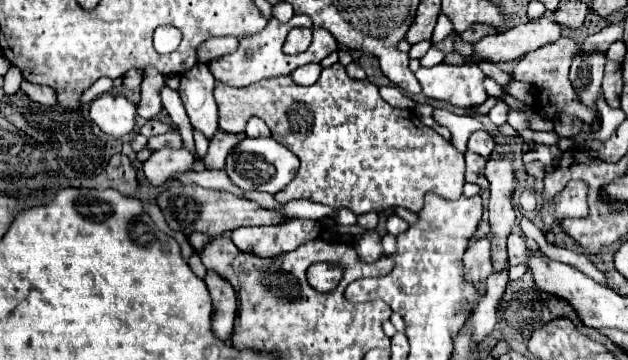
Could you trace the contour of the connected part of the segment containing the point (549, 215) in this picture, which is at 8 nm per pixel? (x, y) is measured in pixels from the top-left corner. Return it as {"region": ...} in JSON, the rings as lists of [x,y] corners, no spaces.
{"region":[[[571,180],[553,200],[541,204],[541,220],[543,228],[549,230],[555,224],[561,224],[565,218],[587,218],[589,204],[587,204],[589,186],[583,180]]]}

